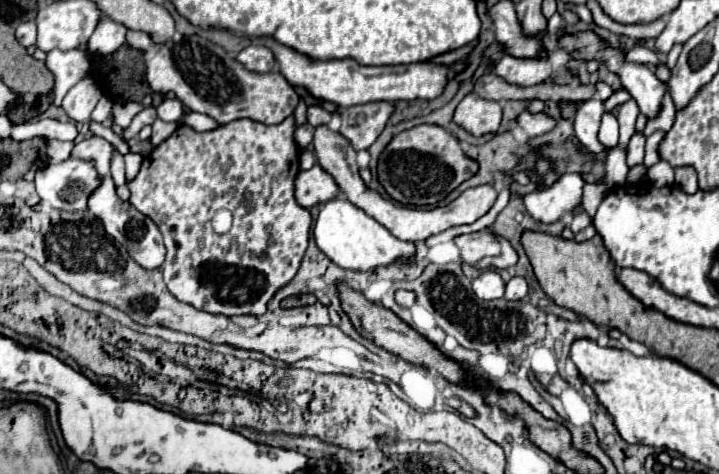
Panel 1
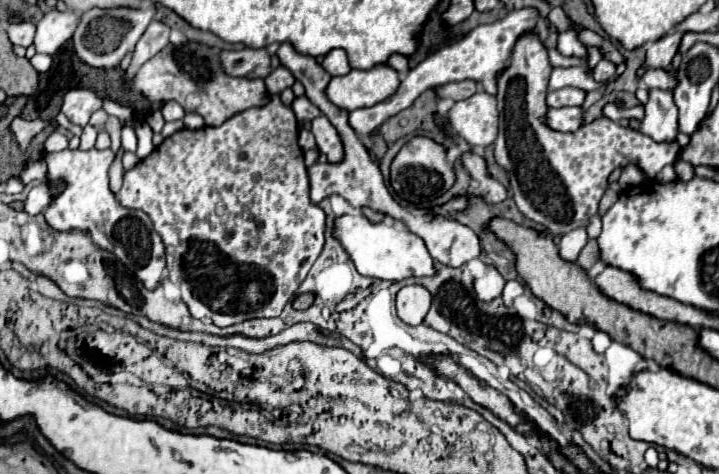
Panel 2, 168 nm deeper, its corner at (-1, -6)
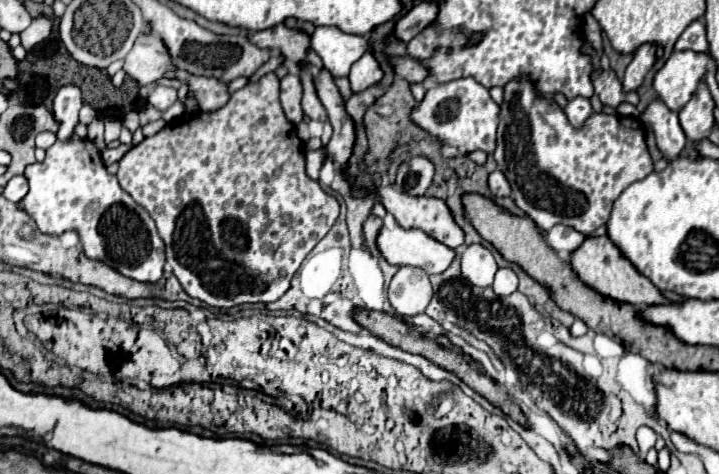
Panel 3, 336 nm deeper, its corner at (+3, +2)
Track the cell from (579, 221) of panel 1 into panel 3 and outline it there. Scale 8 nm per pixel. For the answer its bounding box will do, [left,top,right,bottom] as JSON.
[547,224,585,263]

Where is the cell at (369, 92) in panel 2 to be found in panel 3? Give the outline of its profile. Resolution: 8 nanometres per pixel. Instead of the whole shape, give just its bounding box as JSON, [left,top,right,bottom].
[349,50,383,92]

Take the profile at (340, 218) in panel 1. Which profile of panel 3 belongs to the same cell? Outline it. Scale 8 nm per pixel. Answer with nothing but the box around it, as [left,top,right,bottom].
[377,226,455,274]

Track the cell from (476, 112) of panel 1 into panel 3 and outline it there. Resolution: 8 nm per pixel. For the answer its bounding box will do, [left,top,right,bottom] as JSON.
[411,78,497,156]

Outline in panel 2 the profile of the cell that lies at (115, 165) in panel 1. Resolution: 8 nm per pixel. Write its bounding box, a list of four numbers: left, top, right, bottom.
[117,94,325,326]

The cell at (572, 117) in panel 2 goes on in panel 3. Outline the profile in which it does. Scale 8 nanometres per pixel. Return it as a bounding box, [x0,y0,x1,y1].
[563,96,593,128]

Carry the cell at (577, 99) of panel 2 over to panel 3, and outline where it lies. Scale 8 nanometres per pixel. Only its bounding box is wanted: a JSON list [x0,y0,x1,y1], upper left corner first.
[591,70,639,108]

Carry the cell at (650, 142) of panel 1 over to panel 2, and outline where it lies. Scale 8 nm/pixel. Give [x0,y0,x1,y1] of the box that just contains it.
[495,34,679,236]

